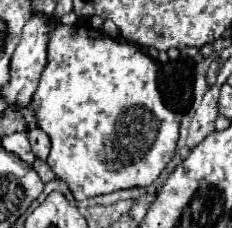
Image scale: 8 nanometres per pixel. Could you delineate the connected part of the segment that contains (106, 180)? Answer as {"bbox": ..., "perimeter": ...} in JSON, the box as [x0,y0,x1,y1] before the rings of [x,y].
{"bbox":[29,23,179,201],"perimeter":[[[83,23],[77,25],[57,25],[57,29],[51,33],[49,37],[49,63],[41,75],[37,93],[33,95],[33,103],[29,105],[35,113],[37,113],[37,121],[39,121],[39,129],[43,129],[49,139],[51,139],[51,153],[47,157],[47,165],[53,169],[53,173],[57,175],[57,179],[65,181],[73,193],[73,197],[77,201],[85,201],[89,197],[97,197],[97,195],[105,195],[105,193],[113,193],[119,189],[131,189],[131,187],[149,187],[155,183],[155,179],[161,175],[161,171],[167,167],[167,163],[173,159],[175,153],[175,145],[179,139],[179,123],[173,111],[169,111],[159,95],[157,89],[157,63],[137,45],[127,43],[127,41],[117,41],[93,27],[85,27]]]}

